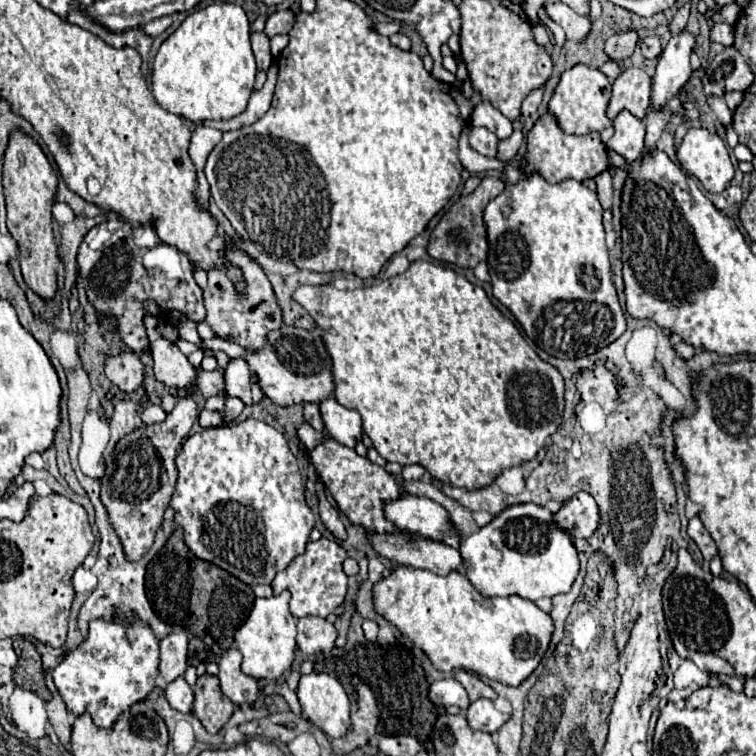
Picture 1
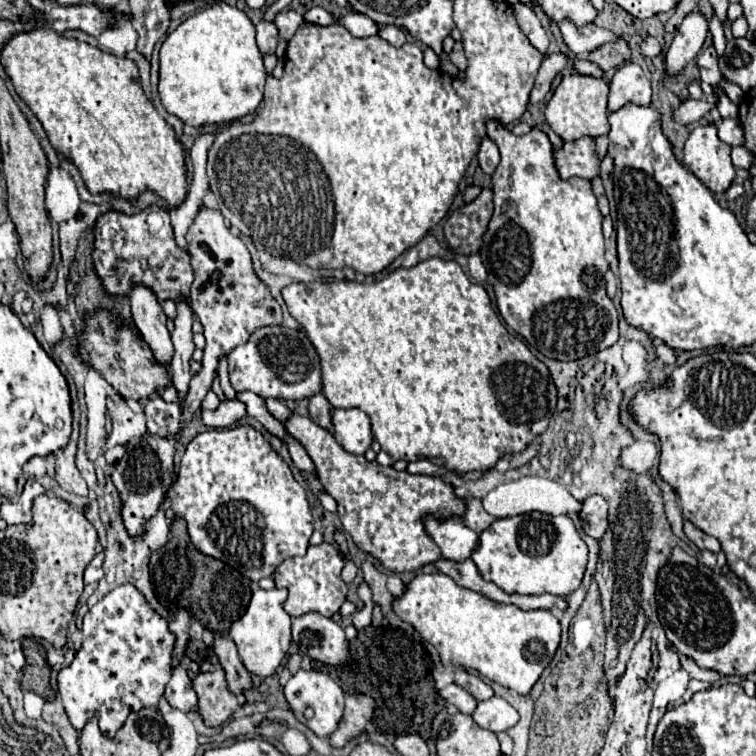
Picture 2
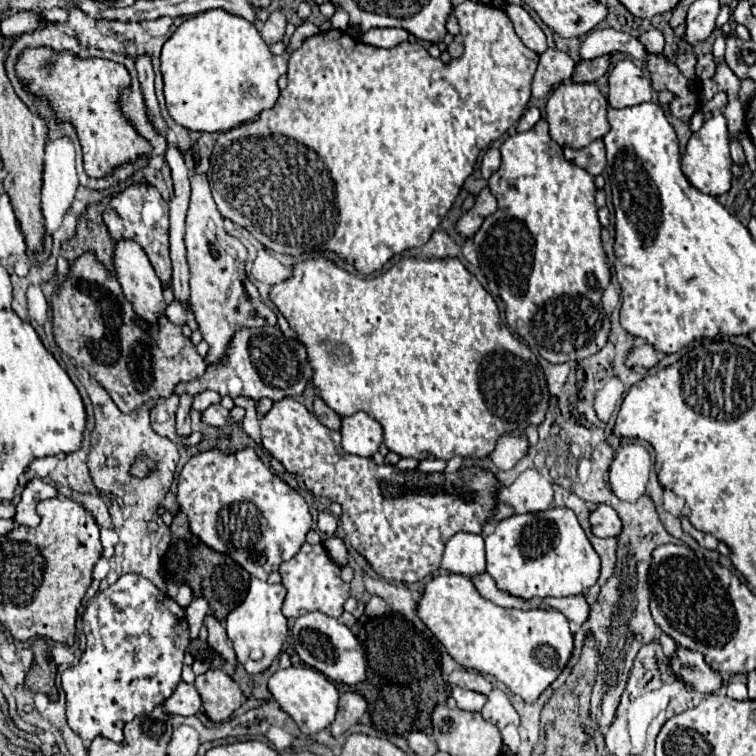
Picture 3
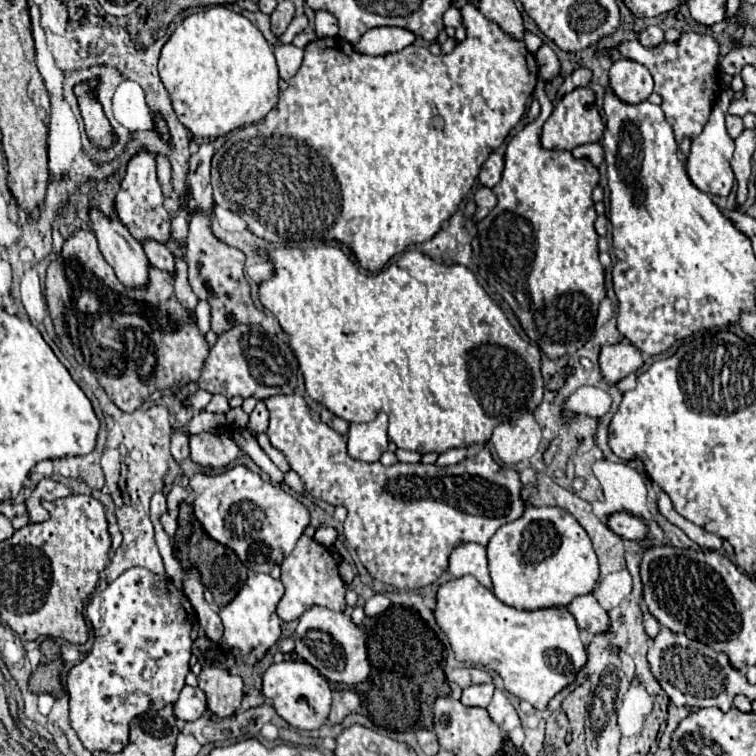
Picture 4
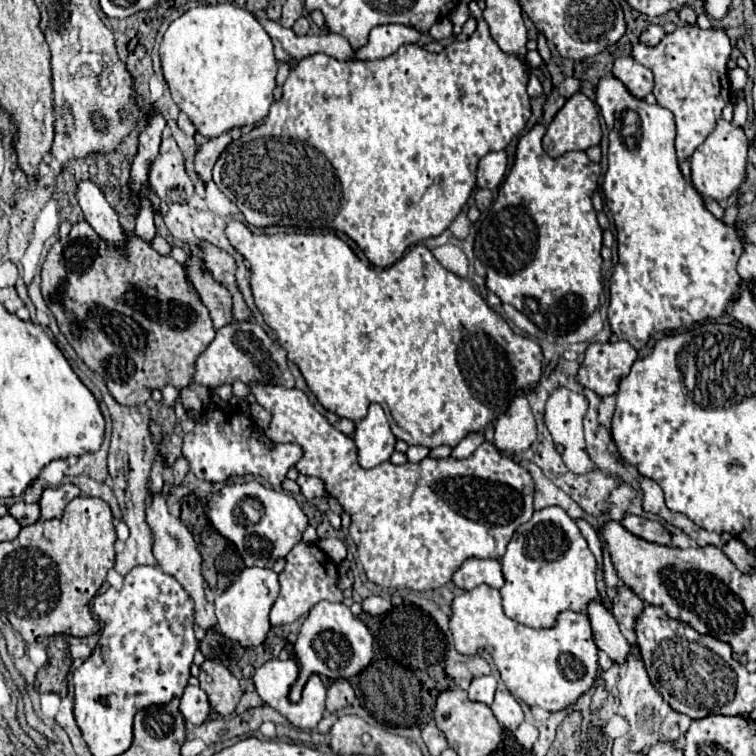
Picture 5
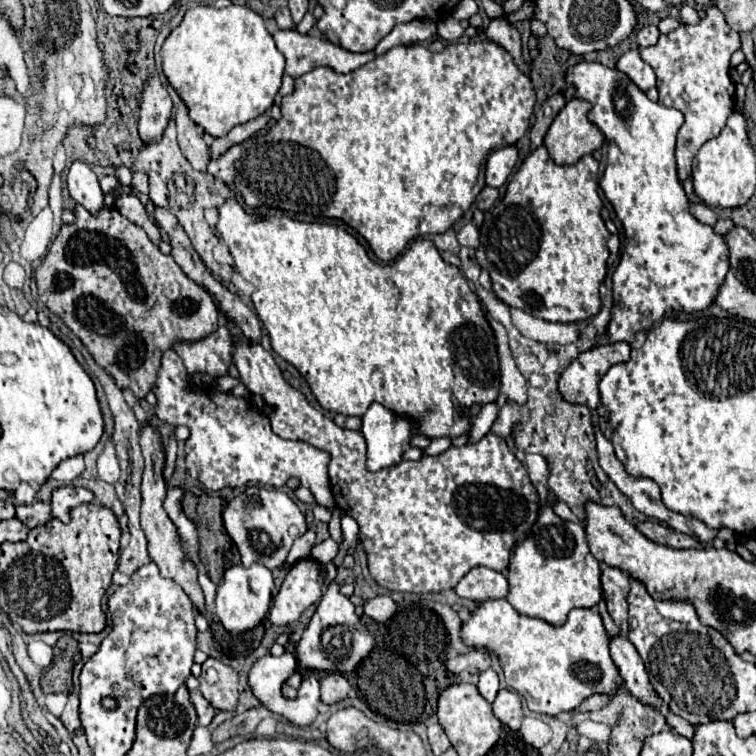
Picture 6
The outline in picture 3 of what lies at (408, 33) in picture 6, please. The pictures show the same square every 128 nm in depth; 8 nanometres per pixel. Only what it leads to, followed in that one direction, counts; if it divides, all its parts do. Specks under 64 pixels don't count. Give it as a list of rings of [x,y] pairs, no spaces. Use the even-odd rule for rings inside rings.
[[[372,28],[362,36],[364,44],[372,44],[378,48],[394,48],[406,40],[408,40],[408,32],[402,28]]]

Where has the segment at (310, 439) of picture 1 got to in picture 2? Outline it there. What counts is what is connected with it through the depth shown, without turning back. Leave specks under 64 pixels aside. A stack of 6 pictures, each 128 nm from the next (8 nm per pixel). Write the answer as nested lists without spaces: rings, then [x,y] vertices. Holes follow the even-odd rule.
[[[268,398],[266,406],[268,406],[268,412],[272,412],[272,416],[276,416],[278,420],[284,420],[288,416],[288,408],[276,398]]]

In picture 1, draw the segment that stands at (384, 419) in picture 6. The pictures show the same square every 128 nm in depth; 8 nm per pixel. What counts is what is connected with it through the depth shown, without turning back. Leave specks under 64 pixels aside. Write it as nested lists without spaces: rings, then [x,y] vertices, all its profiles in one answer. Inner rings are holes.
[[[326,398],[320,404],[320,414],[328,434],[348,446],[354,448],[356,442],[362,438],[362,418],[356,410],[348,410],[336,402],[336,398]]]

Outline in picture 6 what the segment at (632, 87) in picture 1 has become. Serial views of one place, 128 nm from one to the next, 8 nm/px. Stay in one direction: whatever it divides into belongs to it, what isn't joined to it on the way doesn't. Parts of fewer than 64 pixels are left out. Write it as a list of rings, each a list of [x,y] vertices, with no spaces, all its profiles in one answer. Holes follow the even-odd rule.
[[[638,48],[634,50],[628,50],[626,54],[622,54],[622,58],[618,60],[616,68],[620,72],[624,72],[642,92],[648,92],[650,88],[654,88],[656,84],[656,74],[652,72],[652,68],[648,64],[644,64],[640,60],[640,54],[638,54]]]

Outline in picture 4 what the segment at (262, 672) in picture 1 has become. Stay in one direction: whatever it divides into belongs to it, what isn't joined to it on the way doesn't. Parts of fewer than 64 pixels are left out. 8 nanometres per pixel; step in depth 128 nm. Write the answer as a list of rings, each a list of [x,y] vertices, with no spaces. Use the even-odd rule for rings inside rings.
[[[250,574],[238,596],[220,610],[224,624],[224,642],[228,648],[240,652],[244,666],[254,666],[260,662],[268,648],[274,646],[282,636],[282,620],[276,614],[276,606],[282,594],[284,586],[280,580],[274,580],[270,574]]]

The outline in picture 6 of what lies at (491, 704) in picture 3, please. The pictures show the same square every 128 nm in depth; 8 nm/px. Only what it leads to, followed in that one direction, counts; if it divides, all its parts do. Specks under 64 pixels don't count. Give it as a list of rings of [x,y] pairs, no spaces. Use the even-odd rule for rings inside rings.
[[[500,690],[496,700],[492,702],[492,710],[494,716],[508,726],[510,730],[518,730],[520,722],[522,722],[522,704],[520,704],[520,696],[514,690]]]

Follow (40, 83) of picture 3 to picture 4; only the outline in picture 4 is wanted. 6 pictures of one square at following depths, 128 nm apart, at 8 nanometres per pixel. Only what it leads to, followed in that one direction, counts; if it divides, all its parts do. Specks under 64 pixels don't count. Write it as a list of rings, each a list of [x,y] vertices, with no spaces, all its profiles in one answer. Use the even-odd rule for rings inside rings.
[[[96,78],[80,82],[74,86],[74,94],[76,94],[78,104],[80,104],[80,114],[84,118],[88,140],[96,148],[106,150],[116,142],[116,136],[114,136],[112,126],[110,126],[110,122],[102,110],[102,104],[96,100],[96,94],[94,94],[96,86],[98,86]]]

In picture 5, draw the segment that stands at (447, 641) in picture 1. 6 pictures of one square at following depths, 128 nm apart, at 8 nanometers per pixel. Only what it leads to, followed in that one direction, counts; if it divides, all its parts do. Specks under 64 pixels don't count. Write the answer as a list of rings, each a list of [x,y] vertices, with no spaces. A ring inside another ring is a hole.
[[[480,584],[452,600],[450,626],[456,650],[466,656],[488,650],[510,694],[528,706],[534,704],[548,712],[558,712],[574,704],[594,684],[598,674],[598,648],[584,612],[564,610],[552,628],[530,628],[504,614],[496,588]]]

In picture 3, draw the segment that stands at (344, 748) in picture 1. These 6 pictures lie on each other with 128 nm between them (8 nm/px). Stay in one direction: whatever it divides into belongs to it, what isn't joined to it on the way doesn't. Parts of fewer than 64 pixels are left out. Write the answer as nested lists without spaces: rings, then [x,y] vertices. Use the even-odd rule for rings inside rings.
[[[346,692],[340,696],[340,704],[338,704],[338,714],[336,714],[336,720],[332,722],[330,726],[330,732],[334,738],[342,736],[350,726],[358,724],[360,718],[364,716],[368,704],[366,700],[356,694],[356,692]]]

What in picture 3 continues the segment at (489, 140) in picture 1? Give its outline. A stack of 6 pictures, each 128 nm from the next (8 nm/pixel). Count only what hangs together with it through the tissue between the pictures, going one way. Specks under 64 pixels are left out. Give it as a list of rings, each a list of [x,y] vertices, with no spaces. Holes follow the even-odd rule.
[[[488,148],[486,154],[482,156],[482,178],[488,180],[492,176],[492,172],[496,172],[496,168],[500,168],[500,150],[498,148]]]

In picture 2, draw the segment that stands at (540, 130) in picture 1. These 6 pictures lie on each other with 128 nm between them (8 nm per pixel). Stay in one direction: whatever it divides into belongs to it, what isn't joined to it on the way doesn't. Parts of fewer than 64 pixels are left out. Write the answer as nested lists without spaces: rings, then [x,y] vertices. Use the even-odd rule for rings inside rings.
[[[582,136],[574,142],[564,142],[560,148],[554,146],[554,164],[562,180],[572,176],[592,180],[600,174],[600,158],[594,150],[594,138]]]

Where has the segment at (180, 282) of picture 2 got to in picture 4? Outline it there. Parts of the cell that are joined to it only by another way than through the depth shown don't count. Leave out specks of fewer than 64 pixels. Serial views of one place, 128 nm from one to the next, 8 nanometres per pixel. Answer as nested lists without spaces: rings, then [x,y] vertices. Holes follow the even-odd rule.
[[[140,152],[134,156],[128,164],[126,176],[122,180],[122,188],[116,194],[114,210],[118,214],[118,220],[130,230],[130,234],[144,242],[144,240],[156,240],[160,244],[166,244],[170,238],[170,214],[164,208],[164,196],[156,178],[156,160],[150,152]]]

